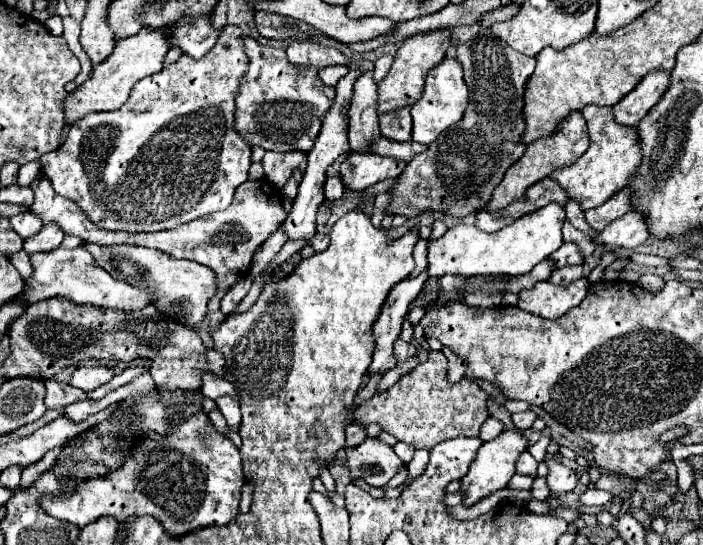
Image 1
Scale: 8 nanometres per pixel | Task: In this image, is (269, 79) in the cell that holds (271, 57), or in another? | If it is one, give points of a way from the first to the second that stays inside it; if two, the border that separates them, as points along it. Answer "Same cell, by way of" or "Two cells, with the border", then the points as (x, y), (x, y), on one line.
Same cell, by way of (266, 69)

